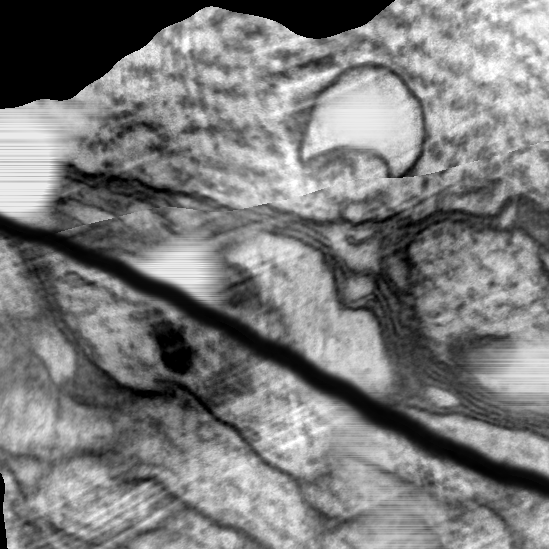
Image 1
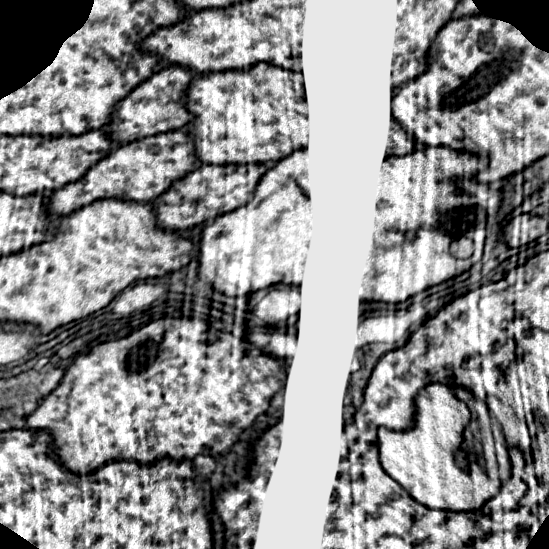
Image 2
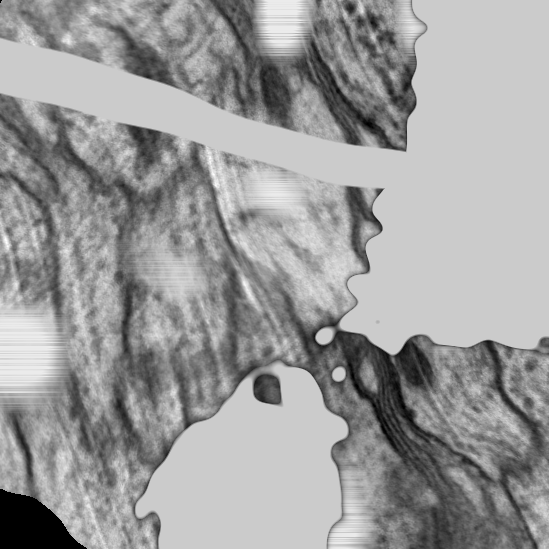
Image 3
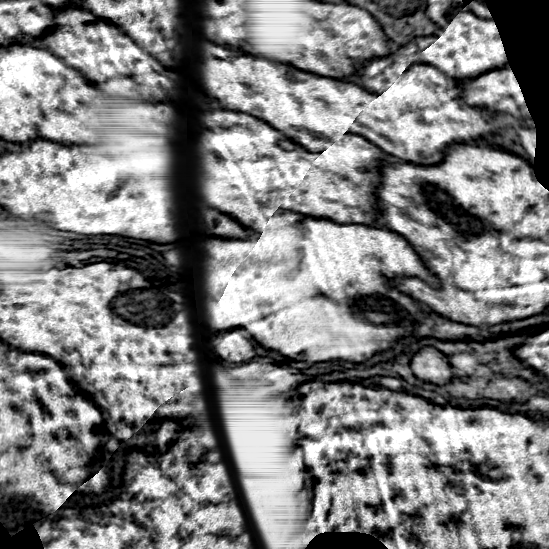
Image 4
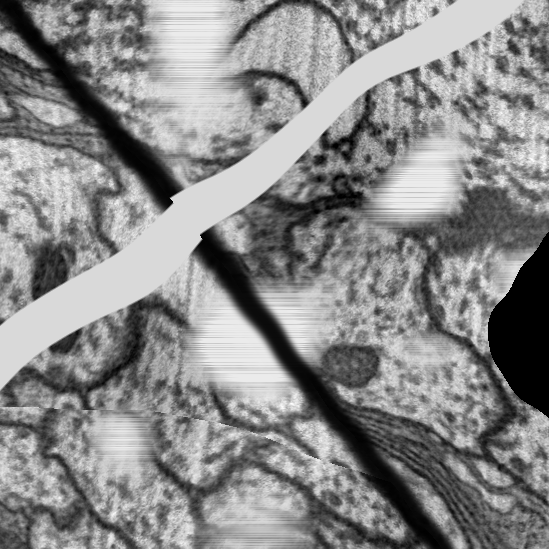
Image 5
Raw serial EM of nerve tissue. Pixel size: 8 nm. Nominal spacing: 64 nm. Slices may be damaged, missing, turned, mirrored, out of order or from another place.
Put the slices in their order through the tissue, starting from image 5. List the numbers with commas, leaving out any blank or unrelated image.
5, 1, 4, 3, 2

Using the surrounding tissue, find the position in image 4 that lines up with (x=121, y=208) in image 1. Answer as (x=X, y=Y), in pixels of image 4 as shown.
(x=447, y=373)

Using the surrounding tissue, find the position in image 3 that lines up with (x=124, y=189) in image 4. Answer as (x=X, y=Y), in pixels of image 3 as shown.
(x=343, y=462)

